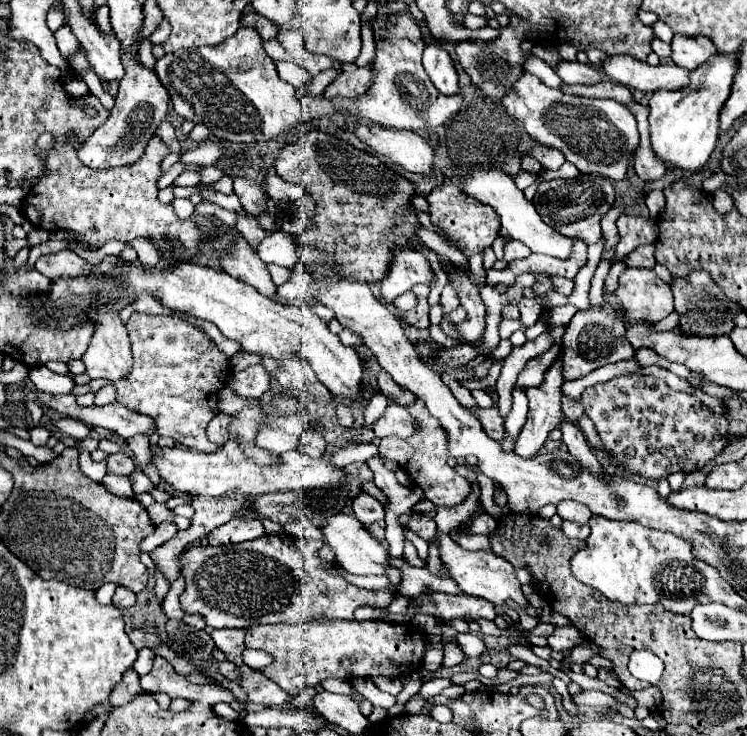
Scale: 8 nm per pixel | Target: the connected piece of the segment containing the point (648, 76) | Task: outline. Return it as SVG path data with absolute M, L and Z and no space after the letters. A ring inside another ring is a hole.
M617 55L609 57L603 69L609 79L637 91L679 91L689 85L689 69L681 69L675 63L651 67L649 63L637 61L629 55Z

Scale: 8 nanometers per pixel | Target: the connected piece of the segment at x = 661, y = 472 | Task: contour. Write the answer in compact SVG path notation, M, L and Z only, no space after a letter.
M651 375L613 377L611 381L587 387L581 397L585 397L585 409L589 413L589 419L595 423L595 429L603 443L603 451L611 457L615 467L631 475L639 475L651 483L667 479L671 473L677 471L699 471L729 445L729 421L723 415L713 413L695 395L673 391L665 385L665 381Z

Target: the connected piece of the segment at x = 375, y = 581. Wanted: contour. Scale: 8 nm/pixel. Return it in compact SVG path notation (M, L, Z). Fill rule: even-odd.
M344 572L343 577L345 577L349 583L359 588L366 588L369 590L379 590L385 588L389 584L389 580L384 575L358 576Z

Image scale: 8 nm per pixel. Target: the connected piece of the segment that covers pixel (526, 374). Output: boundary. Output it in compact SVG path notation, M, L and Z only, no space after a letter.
M549 349L537 357L533 357L531 361L527 361L525 369L519 373L517 379L517 387L519 389L527 389L531 385L541 385L541 377L545 373L545 369L549 369L549 361L553 361L553 357L557 357L557 349Z

